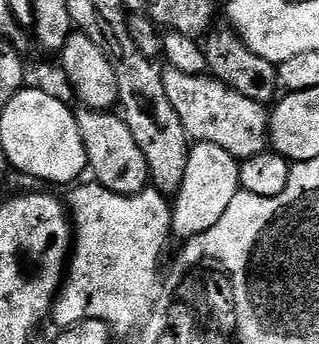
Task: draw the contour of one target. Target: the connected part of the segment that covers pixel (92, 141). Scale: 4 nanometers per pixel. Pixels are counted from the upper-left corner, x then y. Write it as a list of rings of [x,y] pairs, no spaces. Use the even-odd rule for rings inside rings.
[[[75,110],[77,128],[81,132],[81,140],[85,144],[87,164],[90,173],[95,173],[94,181],[114,194],[136,195],[148,189],[149,171],[147,161],[129,128],[123,123],[122,117],[115,112]]]

